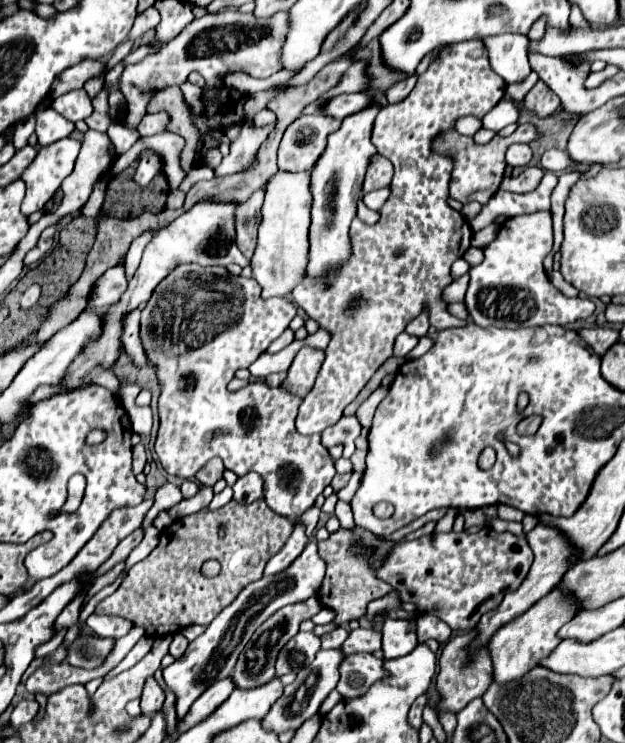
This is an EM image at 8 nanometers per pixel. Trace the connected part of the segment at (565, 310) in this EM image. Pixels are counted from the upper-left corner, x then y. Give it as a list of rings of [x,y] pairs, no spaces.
[[[550,211],[520,215],[502,223],[498,237],[484,247],[484,261],[470,269],[466,309],[476,325],[504,329],[540,327],[546,323],[566,325],[594,313],[594,303],[588,297],[566,297],[548,281],[542,263],[552,251],[552,233]]]

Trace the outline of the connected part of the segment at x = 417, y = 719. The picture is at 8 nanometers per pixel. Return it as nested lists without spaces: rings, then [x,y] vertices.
[[[420,695],[420,697],[412,703],[412,707],[410,707],[408,717],[410,717],[412,725],[416,725],[416,727],[422,725],[422,709],[424,709],[424,705],[426,705],[426,695]]]

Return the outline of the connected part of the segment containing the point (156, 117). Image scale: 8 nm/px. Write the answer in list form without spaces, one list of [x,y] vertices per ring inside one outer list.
[[[166,111],[148,113],[148,115],[142,119],[142,123],[138,125],[138,131],[140,131],[142,137],[150,137],[150,135],[168,131],[168,125],[170,125],[170,115],[168,115]]]

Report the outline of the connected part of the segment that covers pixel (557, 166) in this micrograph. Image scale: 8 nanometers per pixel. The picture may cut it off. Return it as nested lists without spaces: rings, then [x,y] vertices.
[[[546,151],[541,158],[541,166],[546,171],[559,172],[575,163],[565,152]]]

